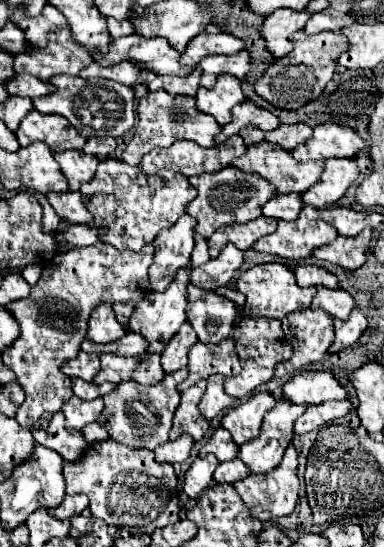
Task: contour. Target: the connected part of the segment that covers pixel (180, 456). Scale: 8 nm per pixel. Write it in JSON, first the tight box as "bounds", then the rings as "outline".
{"bounds":[154,435,194,463],"outline":[[[182,435],[176,441],[168,441],[164,445],[158,445],[154,449],[158,463],[182,463],[188,459],[190,449],[192,449],[194,441],[190,439],[190,435]]]}

